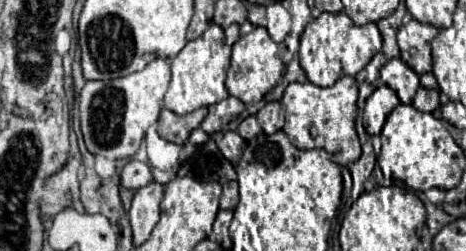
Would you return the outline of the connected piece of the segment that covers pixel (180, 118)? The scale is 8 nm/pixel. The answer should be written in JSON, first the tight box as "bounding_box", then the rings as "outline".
{"bounding_box":[158,107,208,145],"outline":[[[200,107],[186,115],[176,115],[170,109],[162,109],[160,119],[158,119],[158,135],[164,137],[166,141],[184,145],[188,141],[190,133],[200,127],[206,113],[208,113],[206,107]]]}

